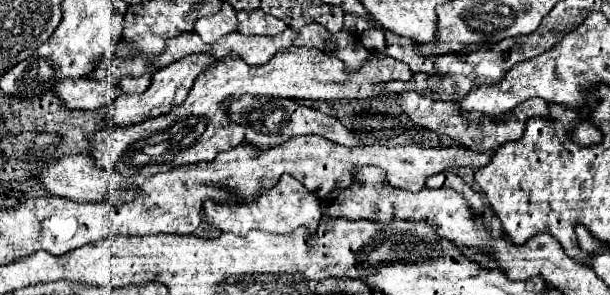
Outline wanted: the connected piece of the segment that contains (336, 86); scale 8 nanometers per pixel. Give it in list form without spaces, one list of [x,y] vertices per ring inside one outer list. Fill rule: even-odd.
[[[289,47],[275,53],[275,57],[265,65],[247,65],[239,55],[229,53],[195,79],[187,99],[175,107],[175,111],[137,125],[107,127],[95,133],[91,139],[91,155],[99,167],[117,171],[125,177],[153,177],[179,165],[211,161],[215,155],[229,151],[245,139],[245,127],[229,119],[229,111],[225,107],[229,99],[243,95],[287,99],[363,99],[381,95],[381,83],[393,79],[407,81],[411,75],[413,73],[405,63],[399,63],[389,55],[371,55],[357,73],[347,73],[335,55],[321,49]]]

